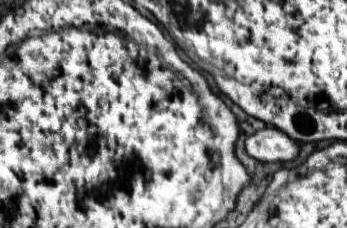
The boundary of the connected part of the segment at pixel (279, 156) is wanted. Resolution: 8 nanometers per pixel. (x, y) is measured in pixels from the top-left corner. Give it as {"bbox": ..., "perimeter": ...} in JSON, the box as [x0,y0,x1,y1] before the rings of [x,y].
{"bbox":[244,127,298,163],"perimeter":[[[266,127],[254,135],[248,135],[244,149],[250,157],[262,163],[292,161],[298,155],[298,143],[276,127]]]}

